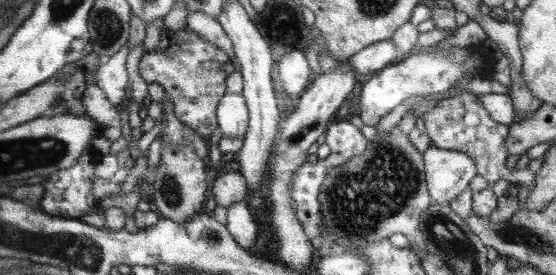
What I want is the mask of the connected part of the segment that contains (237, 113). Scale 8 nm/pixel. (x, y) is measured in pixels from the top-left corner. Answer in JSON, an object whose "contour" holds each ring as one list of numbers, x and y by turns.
{"contour":[[227,90,219,103,218,119,222,136,245,136,248,131,248,108,245,97,242,94,231,94]]}

